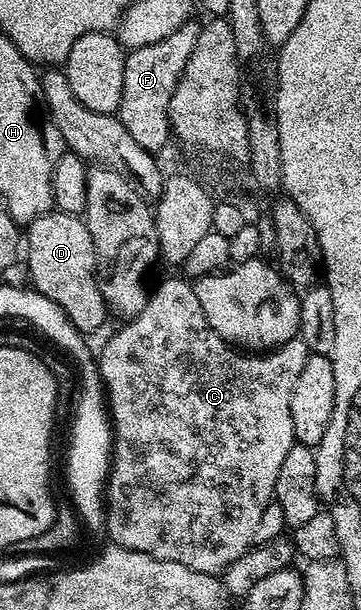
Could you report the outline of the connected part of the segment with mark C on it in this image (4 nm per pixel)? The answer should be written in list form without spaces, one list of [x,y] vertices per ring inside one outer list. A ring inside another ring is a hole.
[[[178,278],[165,280],[156,291],[154,288],[147,296],[145,309],[141,309],[137,317],[126,320],[122,324],[123,328],[104,345],[103,352],[99,351],[97,355],[100,377],[106,390],[106,402],[109,404],[110,421],[113,424],[113,454],[105,488],[105,531],[107,535],[111,534],[110,542],[114,546],[140,551],[161,561],[177,561],[177,565],[197,569],[197,573],[222,576],[223,570],[233,565],[237,557],[251,550],[261,513],[265,513],[265,509],[274,500],[277,473],[281,473],[281,465],[285,462],[289,449],[296,443],[291,402],[295,382],[301,369],[305,369],[309,352],[305,341],[298,337],[266,353],[244,353],[232,347],[211,328],[209,321],[205,321],[205,313],[201,309],[201,301],[197,301],[194,286],[186,278]]]

